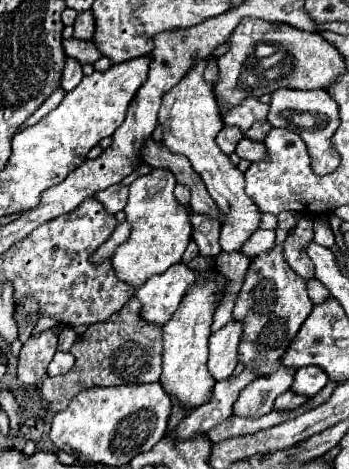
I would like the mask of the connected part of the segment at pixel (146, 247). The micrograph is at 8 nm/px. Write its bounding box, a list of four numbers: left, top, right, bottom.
[111,169,189,291]

